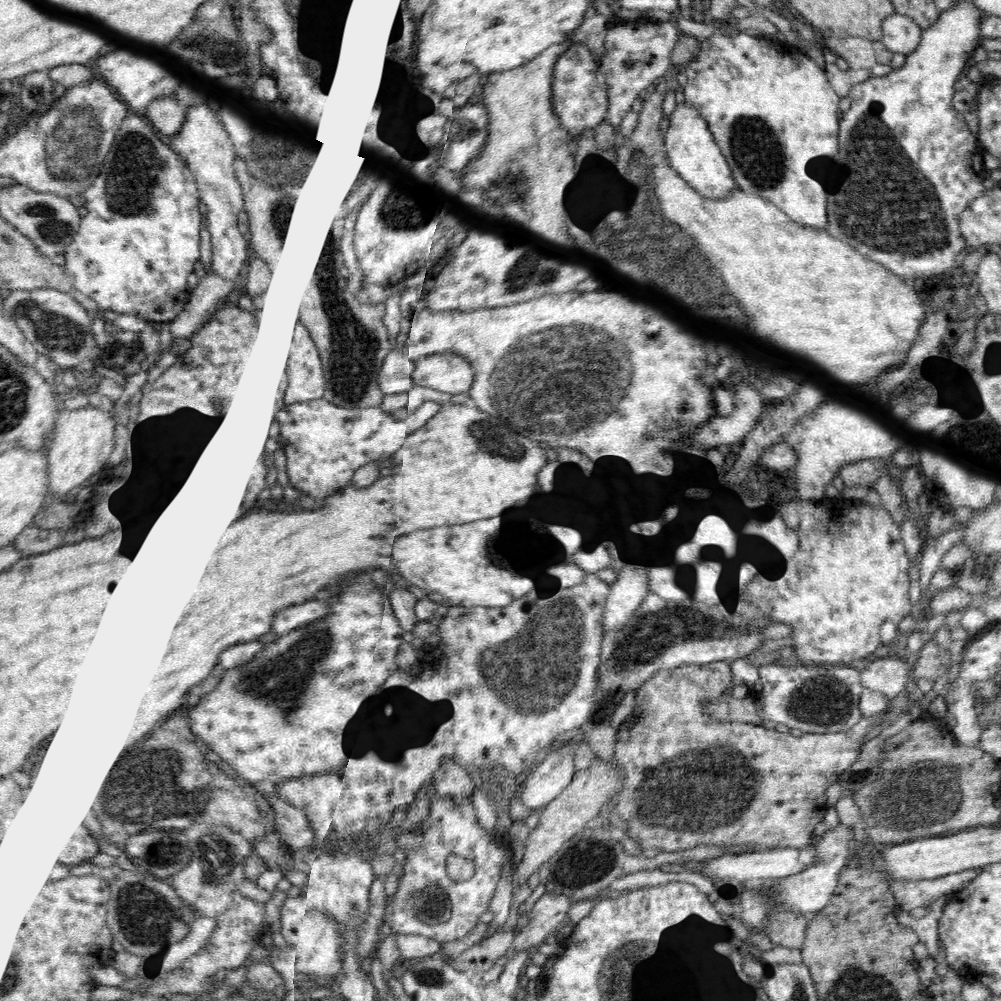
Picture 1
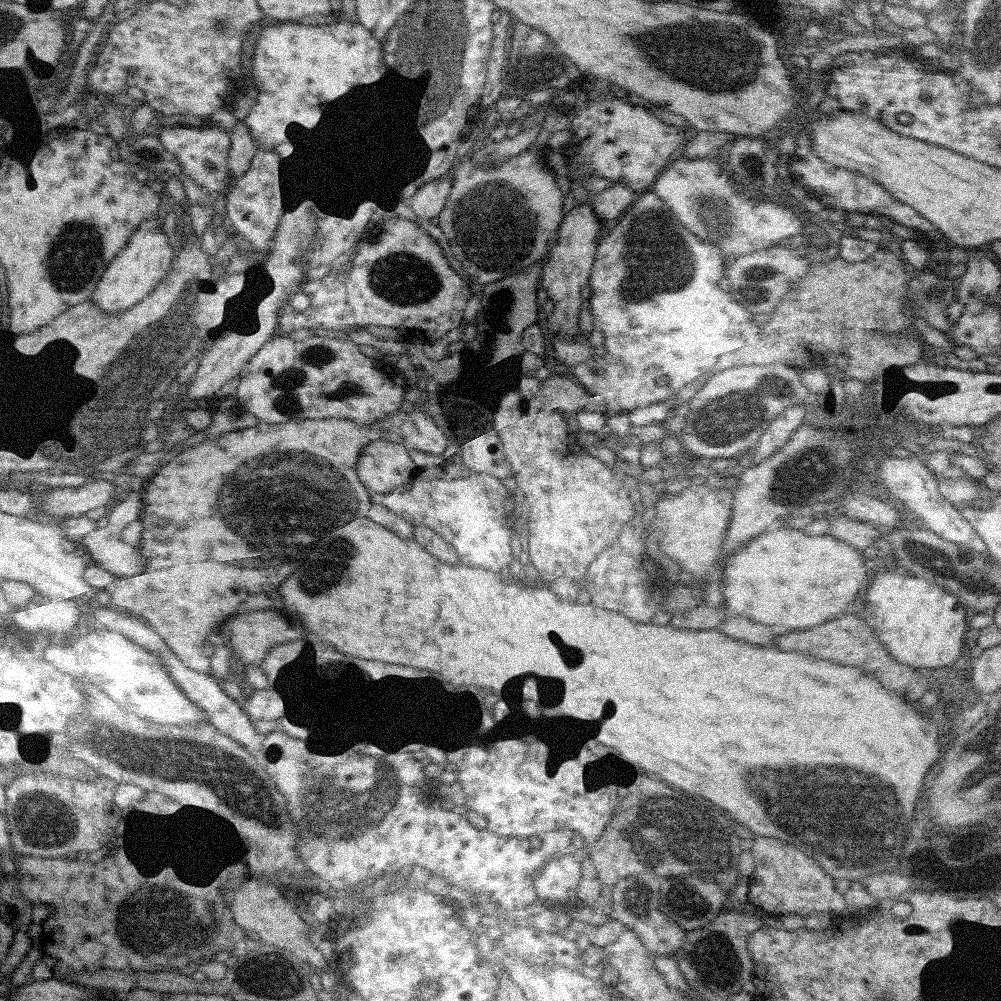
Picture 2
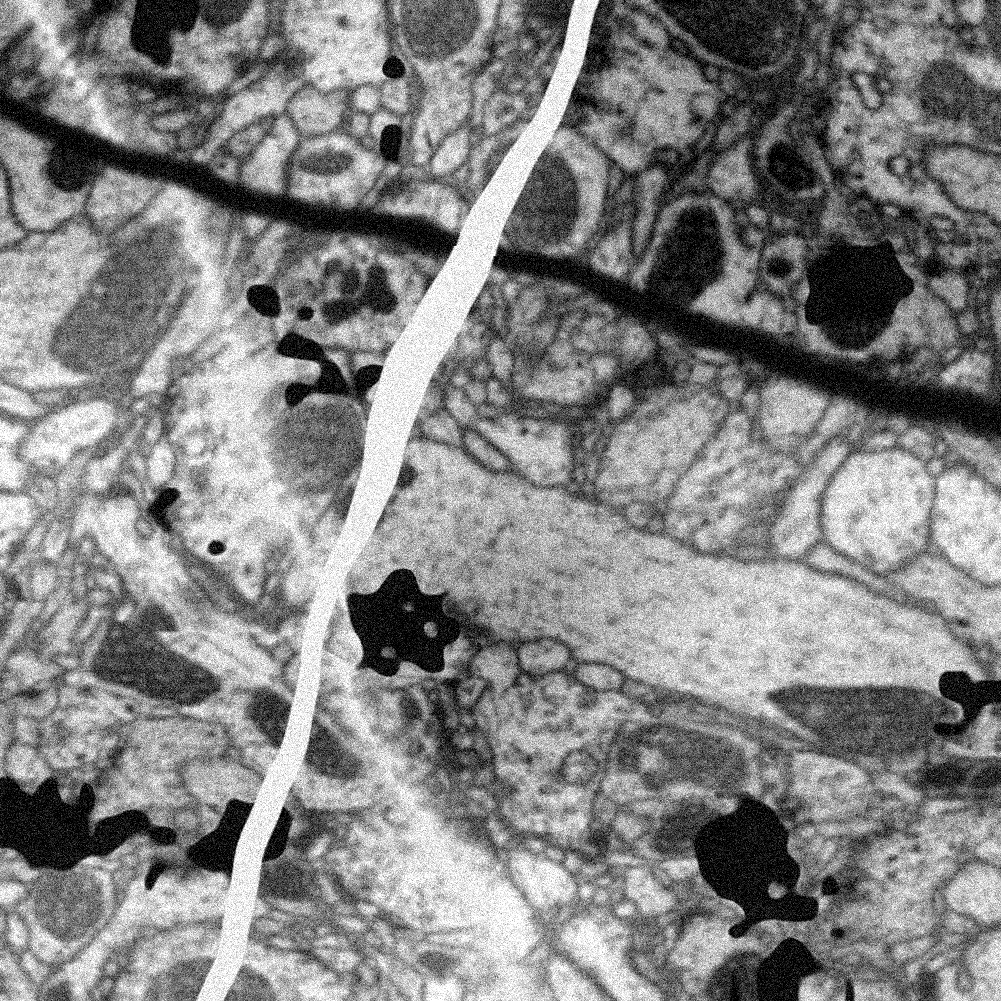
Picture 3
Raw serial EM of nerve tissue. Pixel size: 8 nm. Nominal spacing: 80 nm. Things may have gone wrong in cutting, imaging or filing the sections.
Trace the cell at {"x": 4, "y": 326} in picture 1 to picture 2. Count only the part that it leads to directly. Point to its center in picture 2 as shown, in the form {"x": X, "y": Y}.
{"x": 781, "y": 429}

